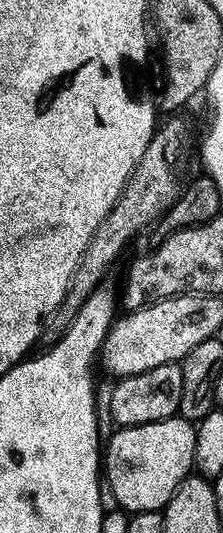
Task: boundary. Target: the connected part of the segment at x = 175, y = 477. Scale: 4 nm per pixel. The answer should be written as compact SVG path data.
M179 415L145 425L120 427L108 438L102 453L102 473L119 508L129 514L163 510L185 477L193 472L196 425Z

